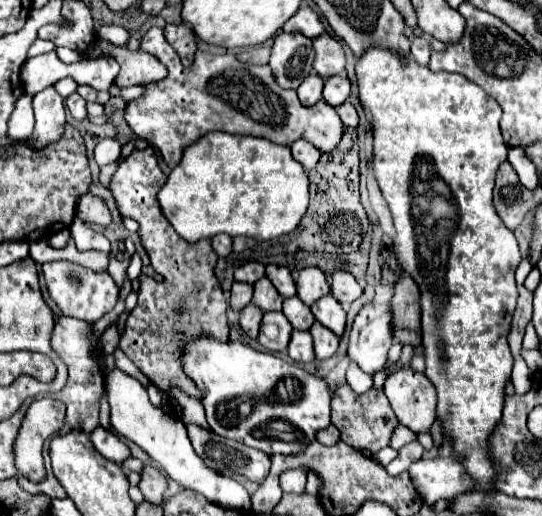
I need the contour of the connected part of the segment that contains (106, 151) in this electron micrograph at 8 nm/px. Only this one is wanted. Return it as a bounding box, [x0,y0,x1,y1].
[95,137,121,167]

